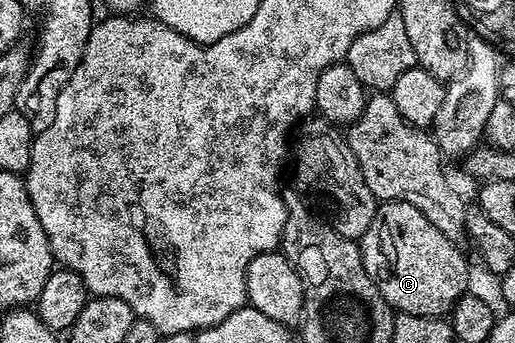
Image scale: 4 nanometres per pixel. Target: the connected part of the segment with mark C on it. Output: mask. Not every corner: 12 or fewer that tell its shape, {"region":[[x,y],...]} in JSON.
{"region":[[383,201],[360,238],[391,309],[441,317],[470,269],[412,203]]}

